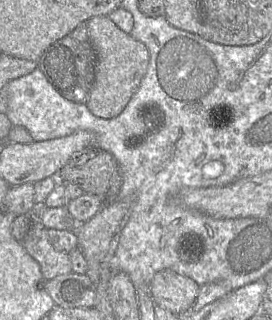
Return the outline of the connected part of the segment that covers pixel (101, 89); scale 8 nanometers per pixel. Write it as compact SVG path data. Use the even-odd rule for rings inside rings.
M108 16L92 17L86 24L90 42L97 55L95 80L86 105L95 116L112 119L122 113L139 88L147 72L150 54L142 42L122 31Z

